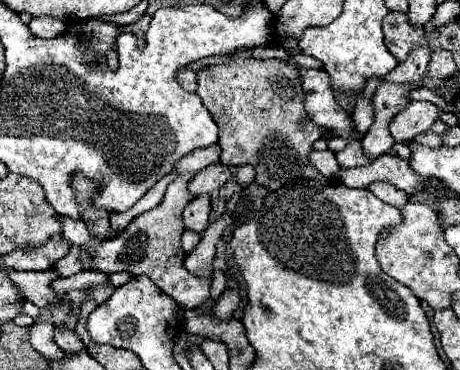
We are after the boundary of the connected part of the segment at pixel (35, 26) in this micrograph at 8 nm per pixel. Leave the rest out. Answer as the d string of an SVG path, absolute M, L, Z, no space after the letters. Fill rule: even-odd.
M34 17L30 23L30 33L34 37L40 37L40 39L50 39L50 37L56 37L56 35L62 35L66 33L66 25L54 17Z

